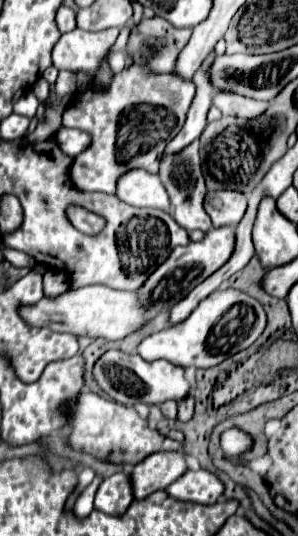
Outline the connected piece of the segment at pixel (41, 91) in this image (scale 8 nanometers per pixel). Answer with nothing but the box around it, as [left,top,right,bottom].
[32,77,50,102]

